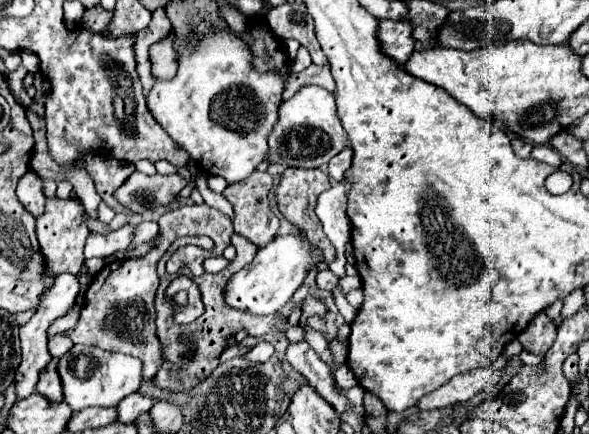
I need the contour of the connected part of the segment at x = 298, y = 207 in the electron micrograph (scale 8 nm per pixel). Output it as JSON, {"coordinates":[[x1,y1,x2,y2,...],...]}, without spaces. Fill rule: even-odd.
{"coordinates":[[287,168,279,180,279,186,275,190,275,200,277,200,277,206,281,210,281,214,299,230,305,234,307,242,317,246,321,252,323,252,323,264,331,264,337,254,335,254,335,248,331,246,329,238,323,234,323,228,321,228,321,222,315,214,315,204,317,204,317,196,327,190,331,184,329,184,329,178,327,174,323,174,319,168,311,168,311,170,303,170,303,168]]}

